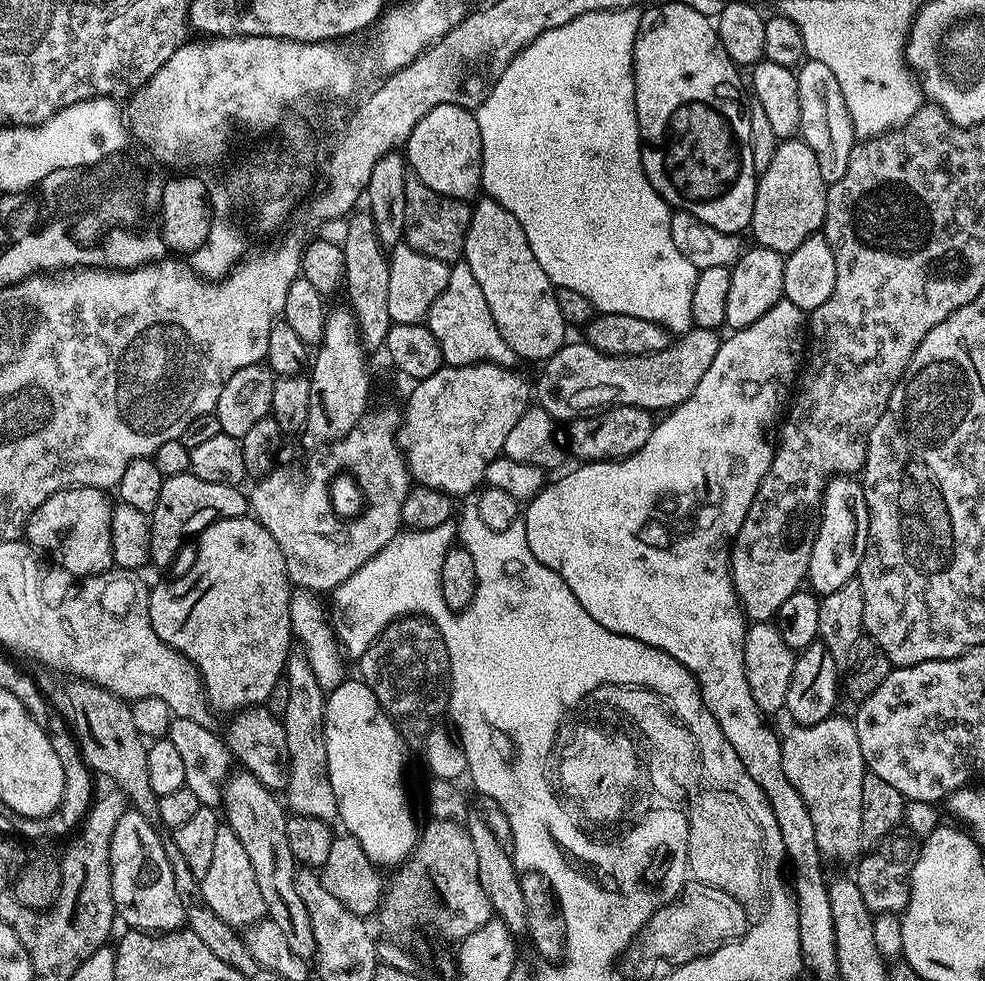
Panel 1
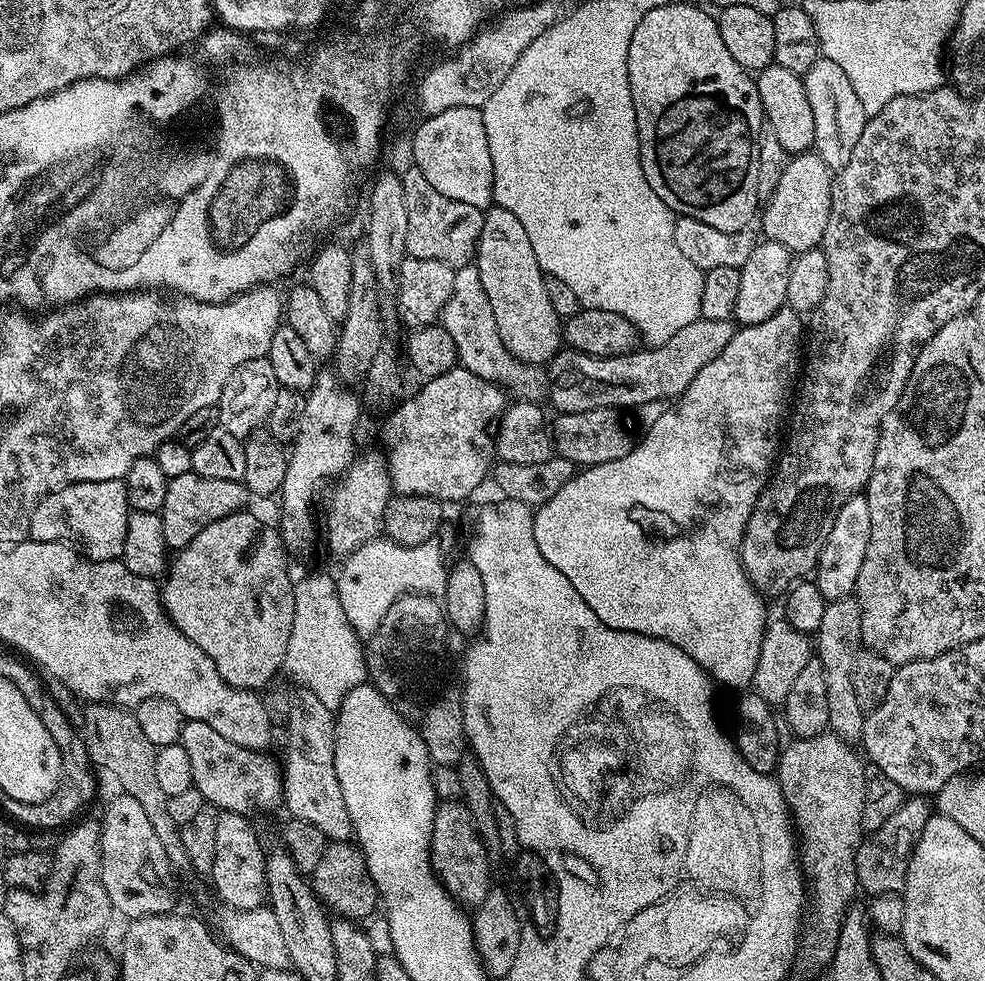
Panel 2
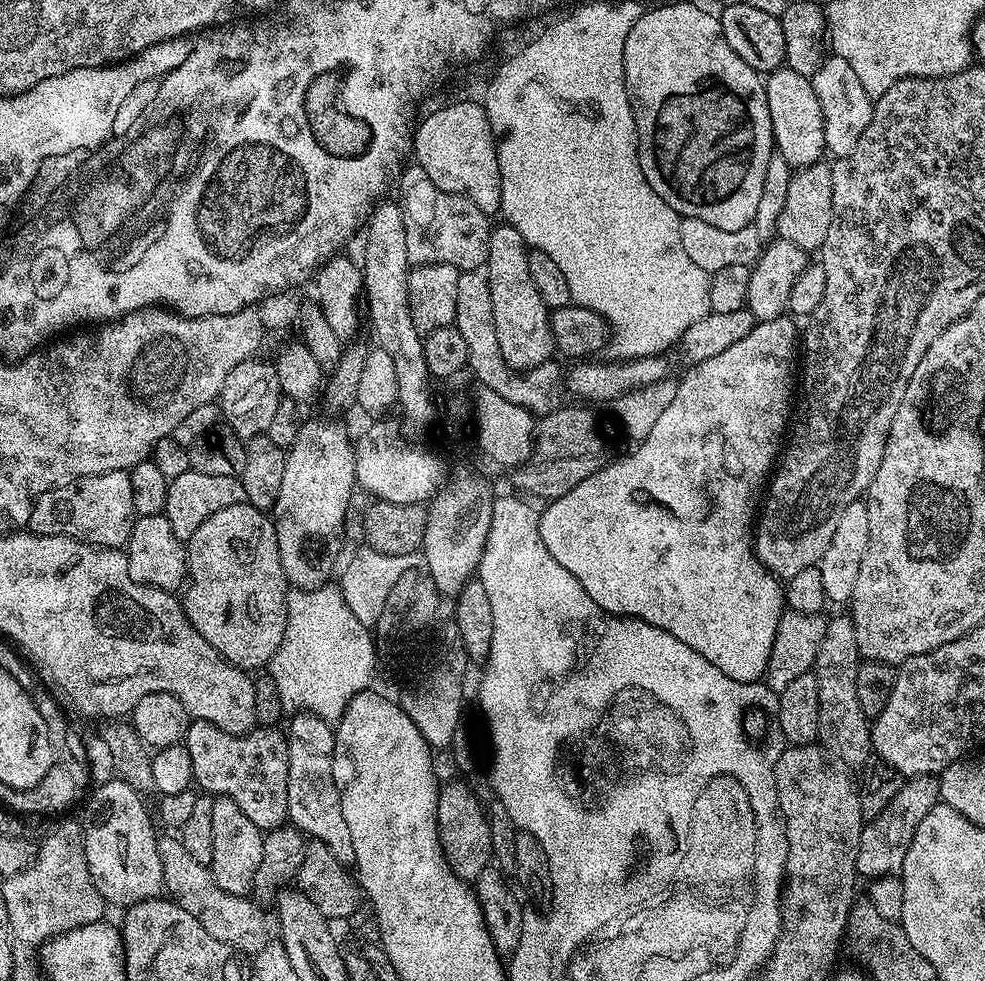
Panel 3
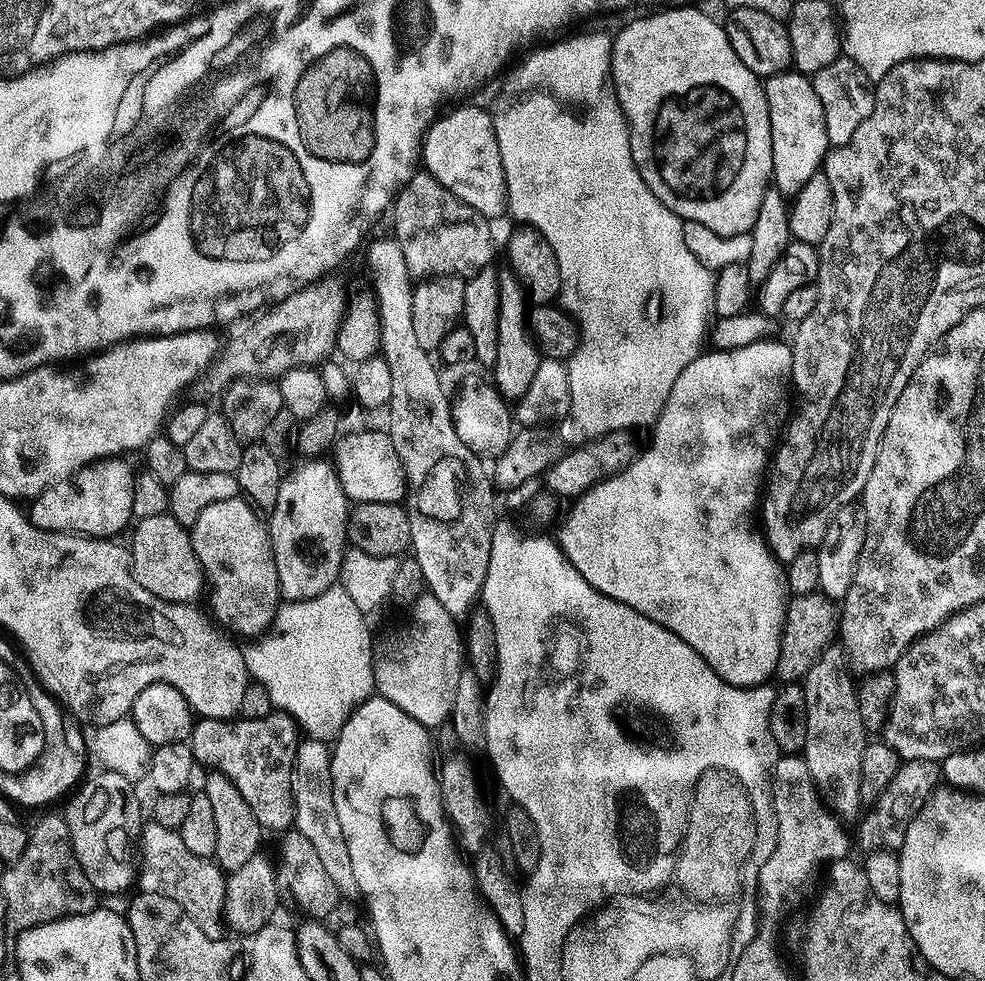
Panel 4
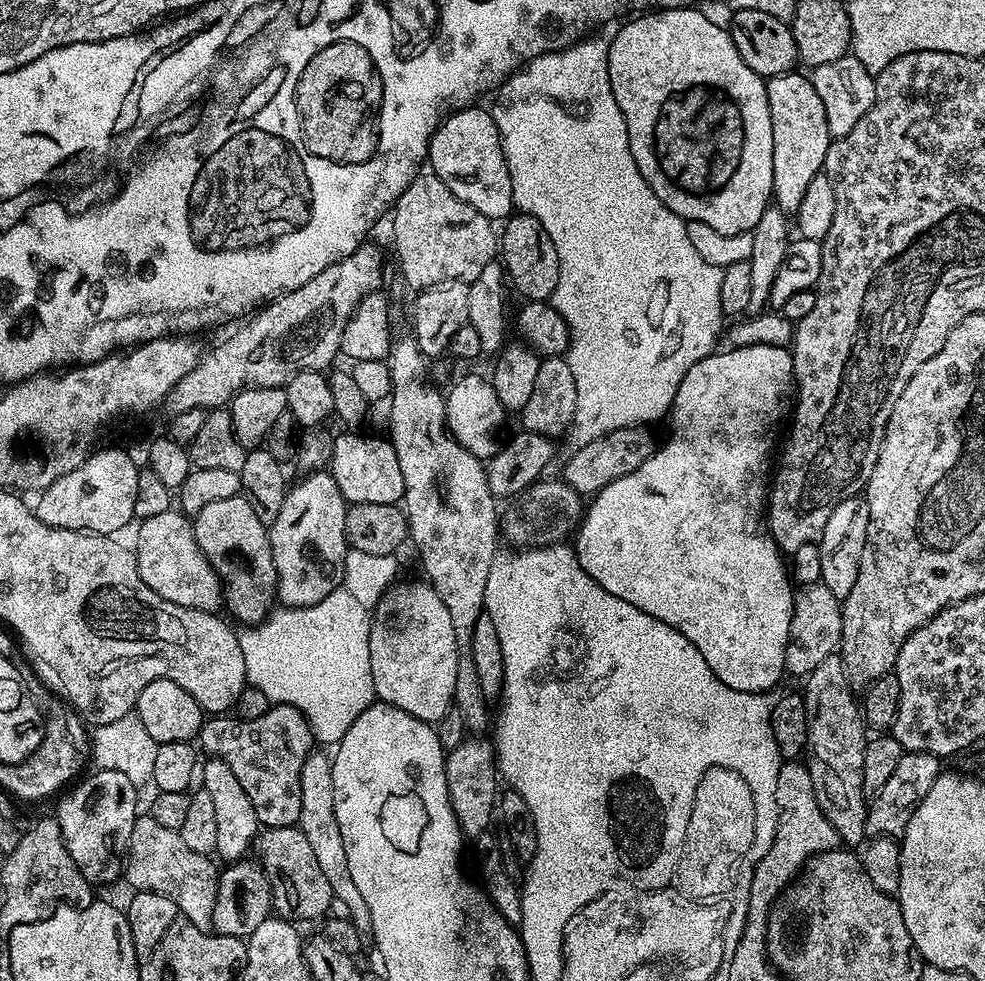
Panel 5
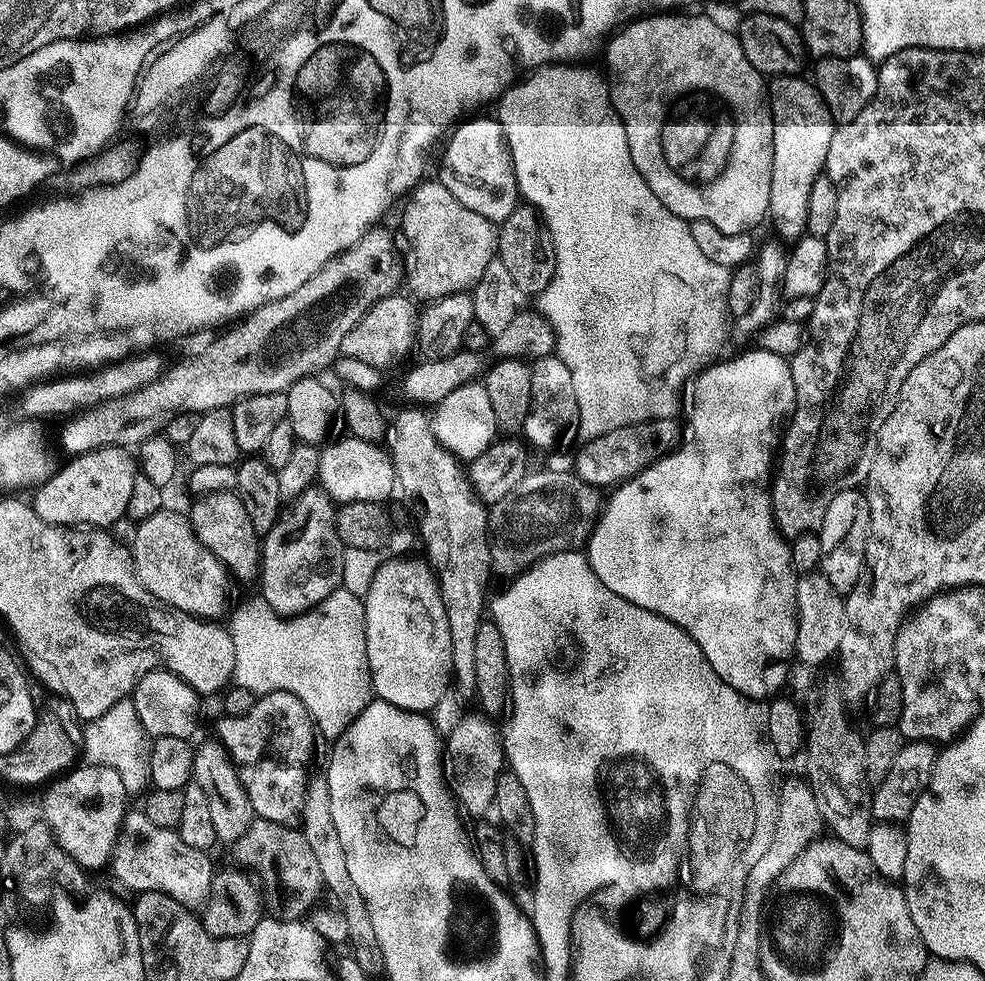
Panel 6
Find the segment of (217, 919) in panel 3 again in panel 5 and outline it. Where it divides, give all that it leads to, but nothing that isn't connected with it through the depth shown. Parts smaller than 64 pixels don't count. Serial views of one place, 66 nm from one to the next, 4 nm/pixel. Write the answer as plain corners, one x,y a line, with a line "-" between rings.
150,814
137,815
136,819
132,821
130,831
127,833
127,839
128,861
126,859
123,861
122,876
123,879
128,879
128,884
132,887
132,890
153,892
170,898
176,903
178,910
182,910
182,914
186,914
186,918
190,918
190,922
194,922
194,926
198,926
198,930
209,931
212,927
216,877
218,875
218,868
211,864
213,861
209,857
198,854
198,850
190,850
190,846
186,846
186,842
182,842
177,829
158,826
158,822
154,822
154,818

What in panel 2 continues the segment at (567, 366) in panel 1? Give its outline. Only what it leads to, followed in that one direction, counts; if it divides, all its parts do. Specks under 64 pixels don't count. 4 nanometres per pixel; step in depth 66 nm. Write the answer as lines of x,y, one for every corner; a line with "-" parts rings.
697,318
690,320
686,326
670,338
670,342
655,346
644,346
639,350
627,352
624,356
591,356
571,350
561,350
556,357
547,365
548,369
548,400
556,407
557,413
562,412
585,412
586,410
598,410
599,408
627,408
635,409
646,402
675,401
688,389
690,382
698,378
698,370
706,366
706,362
714,362
722,350
734,338
738,330
732,320
705,320

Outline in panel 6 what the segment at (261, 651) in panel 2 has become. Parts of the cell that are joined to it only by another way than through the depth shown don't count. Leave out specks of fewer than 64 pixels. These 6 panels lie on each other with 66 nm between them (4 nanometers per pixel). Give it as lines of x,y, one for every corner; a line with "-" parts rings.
235,491
214,492
193,499
190,519
194,534
210,554
214,554
225,564
229,573
240,580
257,579
260,570
261,537
256,535
250,523
250,514
246,514
246,506
242,506
242,498

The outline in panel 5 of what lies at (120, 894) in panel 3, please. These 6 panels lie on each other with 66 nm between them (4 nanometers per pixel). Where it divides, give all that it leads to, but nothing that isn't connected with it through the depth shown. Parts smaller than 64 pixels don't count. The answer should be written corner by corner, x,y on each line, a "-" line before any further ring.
100,770
95,774
97,776
85,775
59,797
61,800
56,804
54,819
58,822
62,838
66,842
66,850
70,850
70,858
74,858
78,870
82,870
89,884
99,886
108,884
115,876
121,875
122,864
119,859
116,861
112,857
112,847
115,846
120,832
122,836
131,829
132,821
138,815
138,792
125,775
114,770

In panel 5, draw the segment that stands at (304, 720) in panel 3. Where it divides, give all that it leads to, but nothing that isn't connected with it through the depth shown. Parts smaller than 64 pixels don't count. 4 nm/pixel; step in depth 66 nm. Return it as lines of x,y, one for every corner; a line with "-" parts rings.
311,751
305,757
302,770
300,771
300,823
299,828
306,834
306,842
310,842
315,856
318,857
318,866
322,866
322,874
326,874
326,882
330,882
330,890
337,901
344,903
347,919
351,927
360,935
360,940
364,944
371,945
372,923
370,922
370,910
366,906
366,898
358,891
358,886
354,886
354,877
350,874
350,862
346,862
346,846
342,842
342,830
338,830
338,818
334,814
334,782
332,781
331,759
326,755

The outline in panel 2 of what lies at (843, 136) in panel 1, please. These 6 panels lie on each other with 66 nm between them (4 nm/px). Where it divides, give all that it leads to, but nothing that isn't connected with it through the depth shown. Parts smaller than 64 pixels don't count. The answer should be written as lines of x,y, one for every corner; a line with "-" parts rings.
821,56
803,77
806,98
810,98
810,111
814,114
814,152
831,170
844,168
850,162
850,154
854,154
854,146
858,146
858,138
862,138
866,123
862,102
858,102
858,94
854,94
854,86
850,86
842,66
830,58

